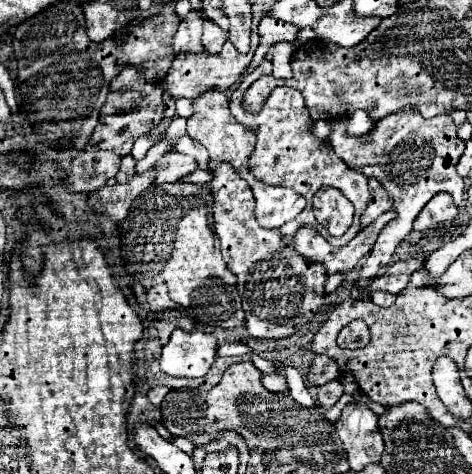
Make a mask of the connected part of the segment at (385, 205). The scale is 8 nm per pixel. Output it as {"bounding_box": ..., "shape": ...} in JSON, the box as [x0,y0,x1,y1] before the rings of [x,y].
{"bounding_box":[361,179,393,227],"shape":[[[369,179],[369,191],[371,191],[371,201],[369,201],[367,209],[361,215],[361,227],[369,225],[381,213],[385,213],[385,211],[389,211],[393,207],[391,197],[387,199],[387,193],[385,193],[385,189],[381,189],[381,185],[379,185],[377,179]]]}

